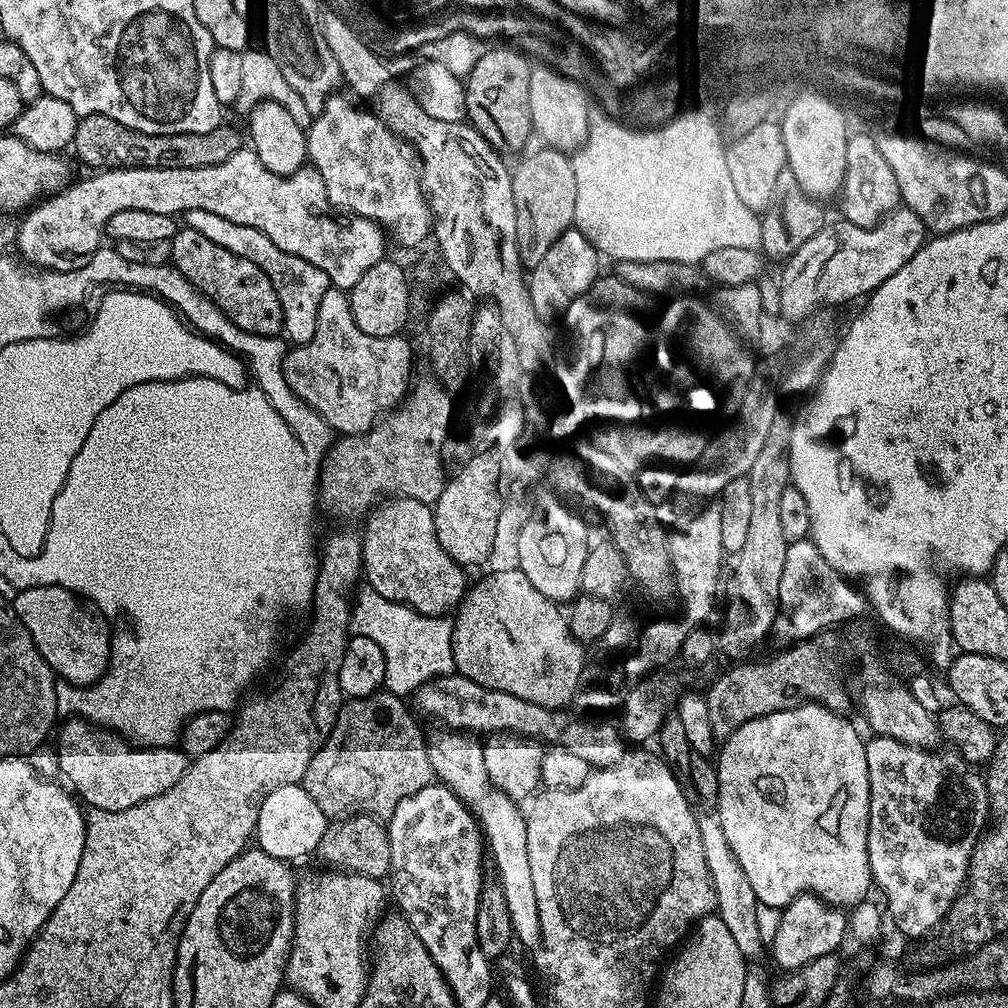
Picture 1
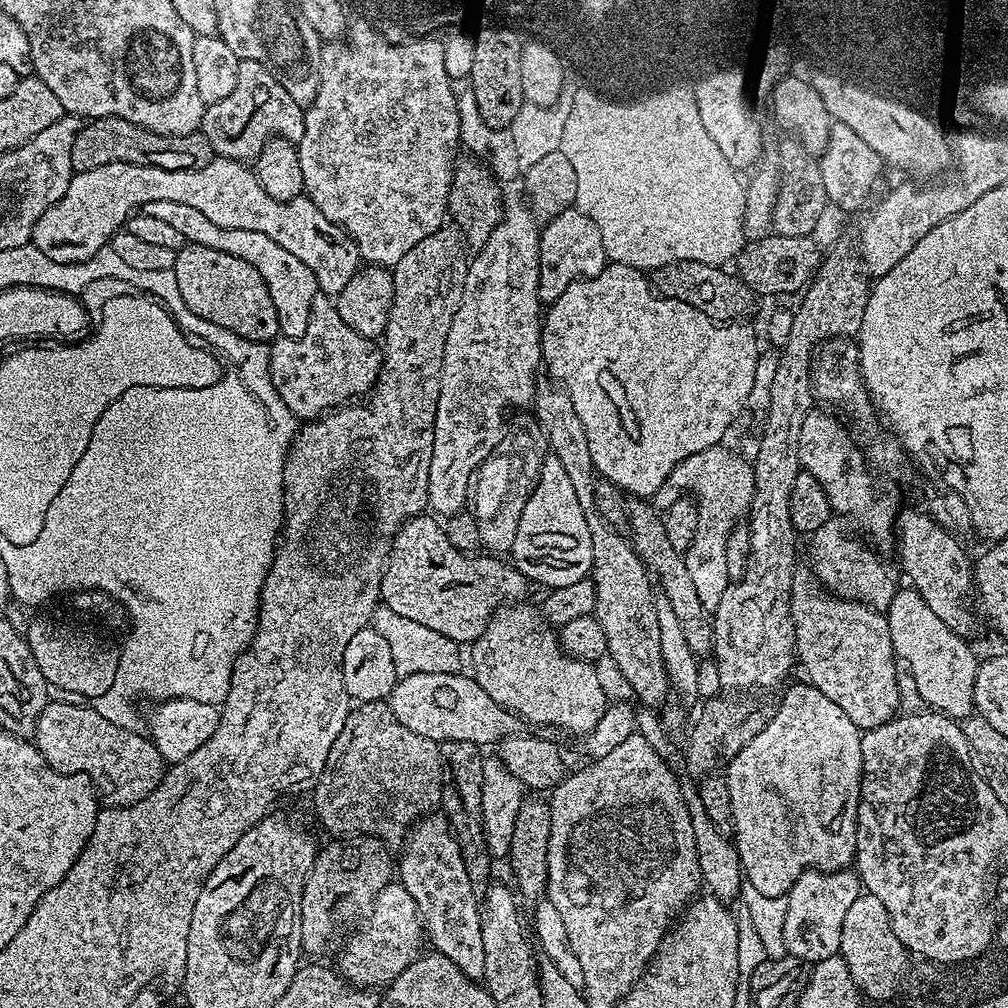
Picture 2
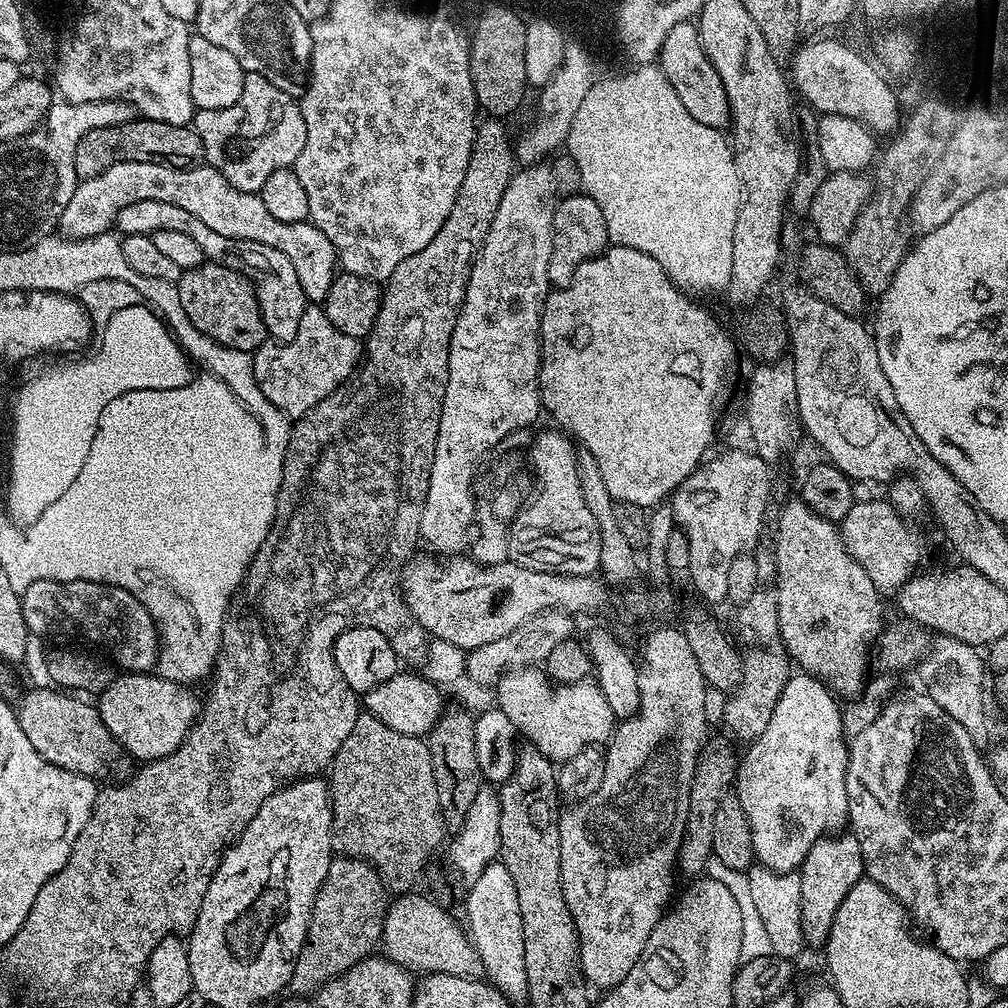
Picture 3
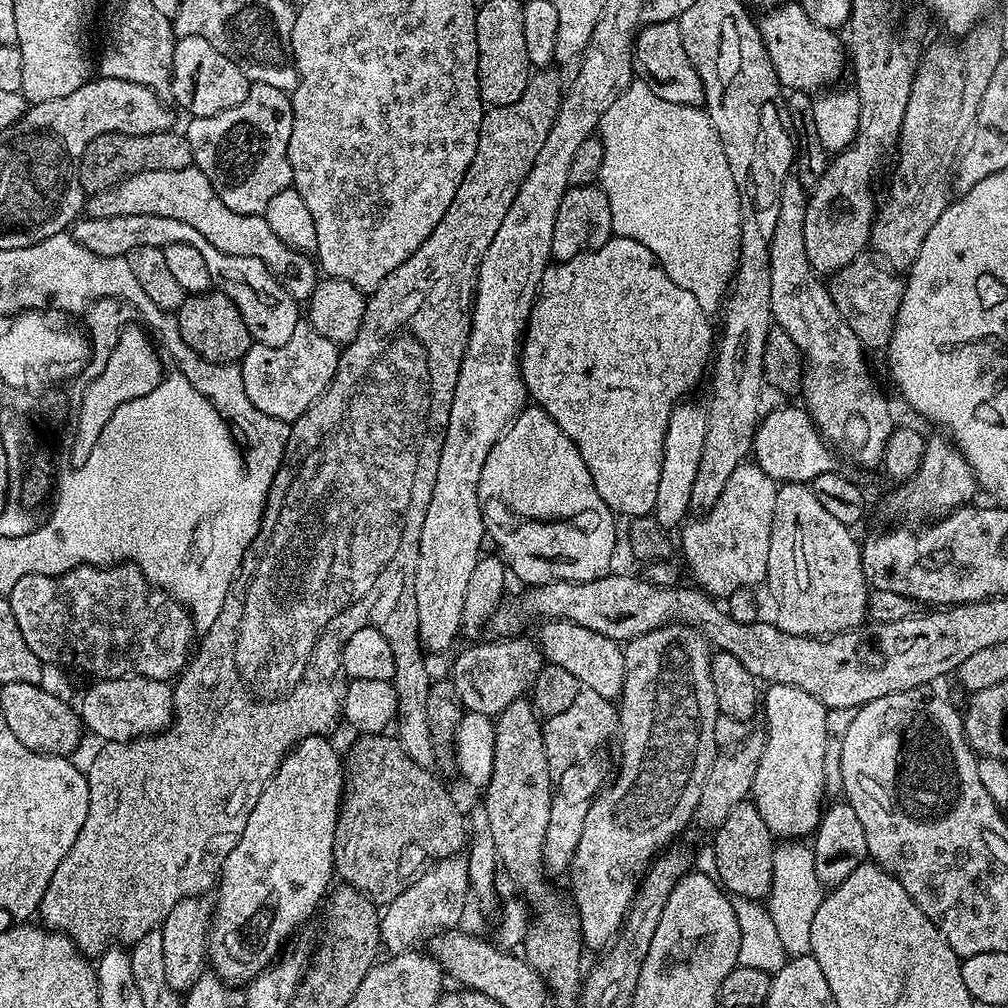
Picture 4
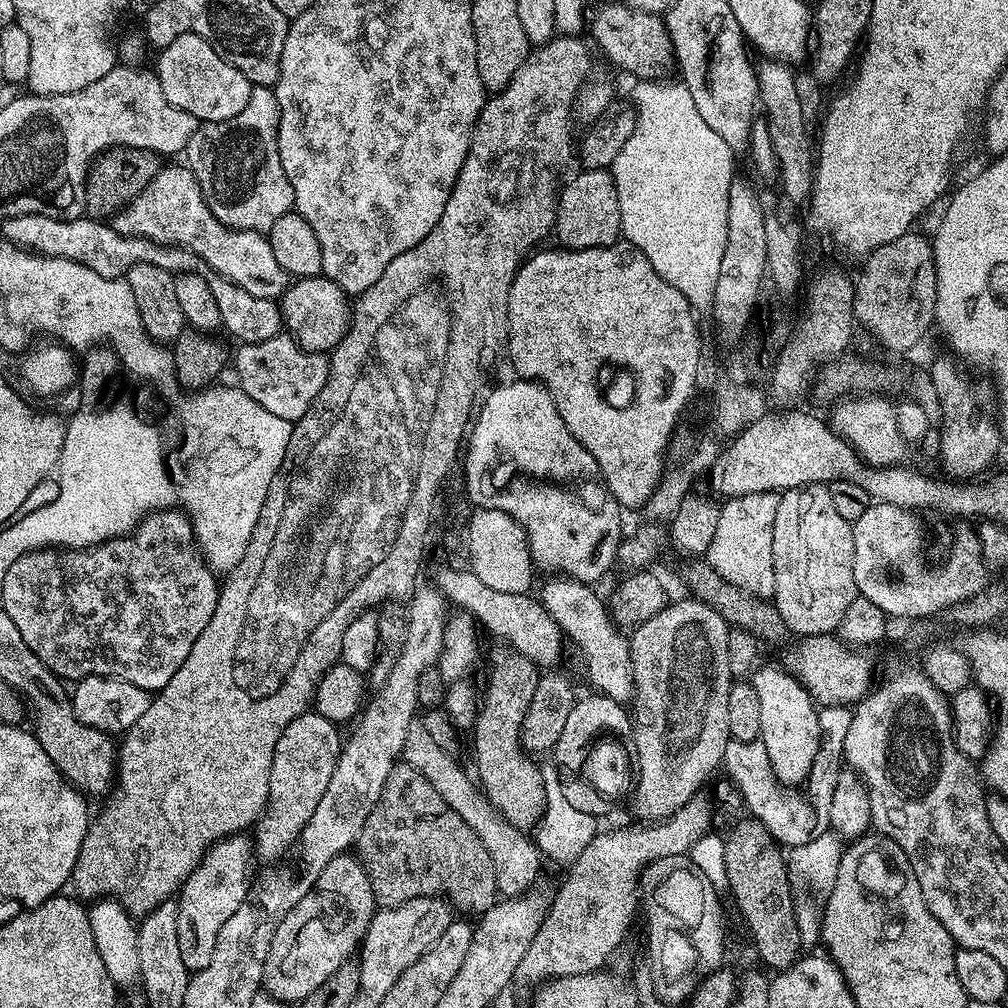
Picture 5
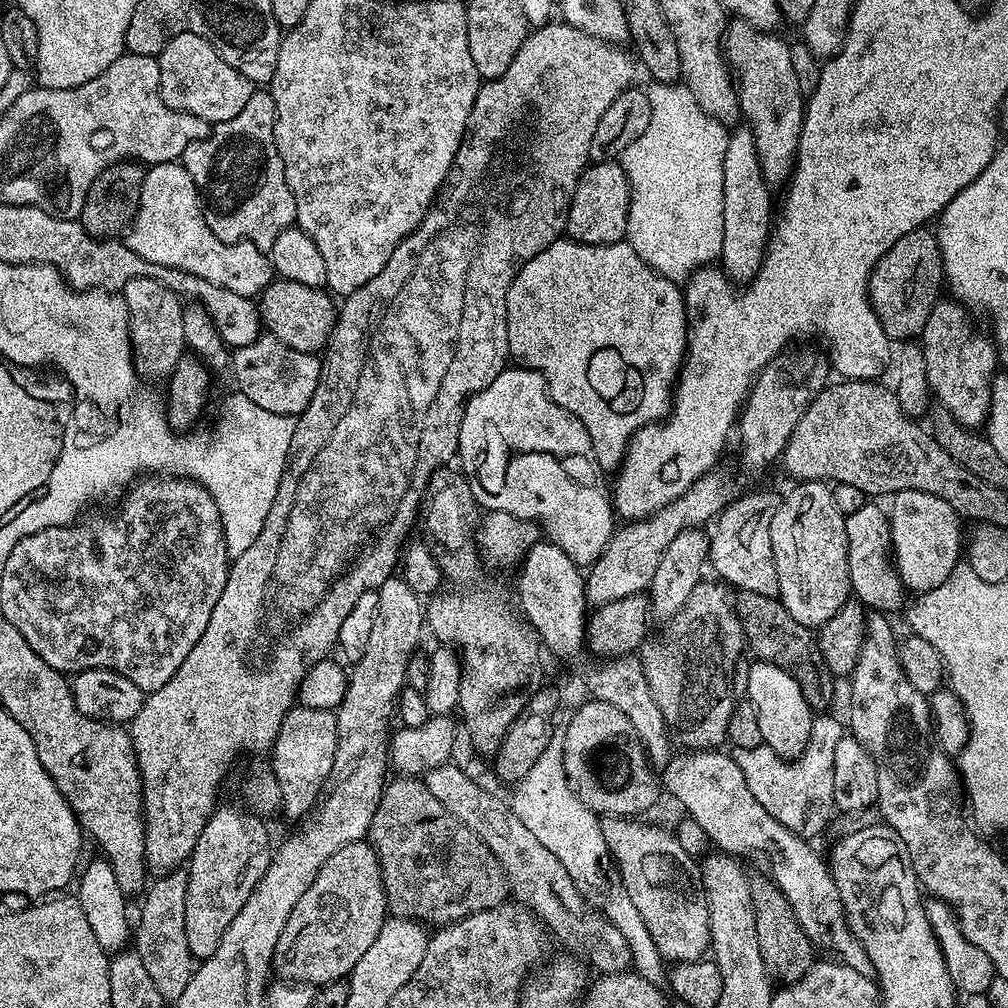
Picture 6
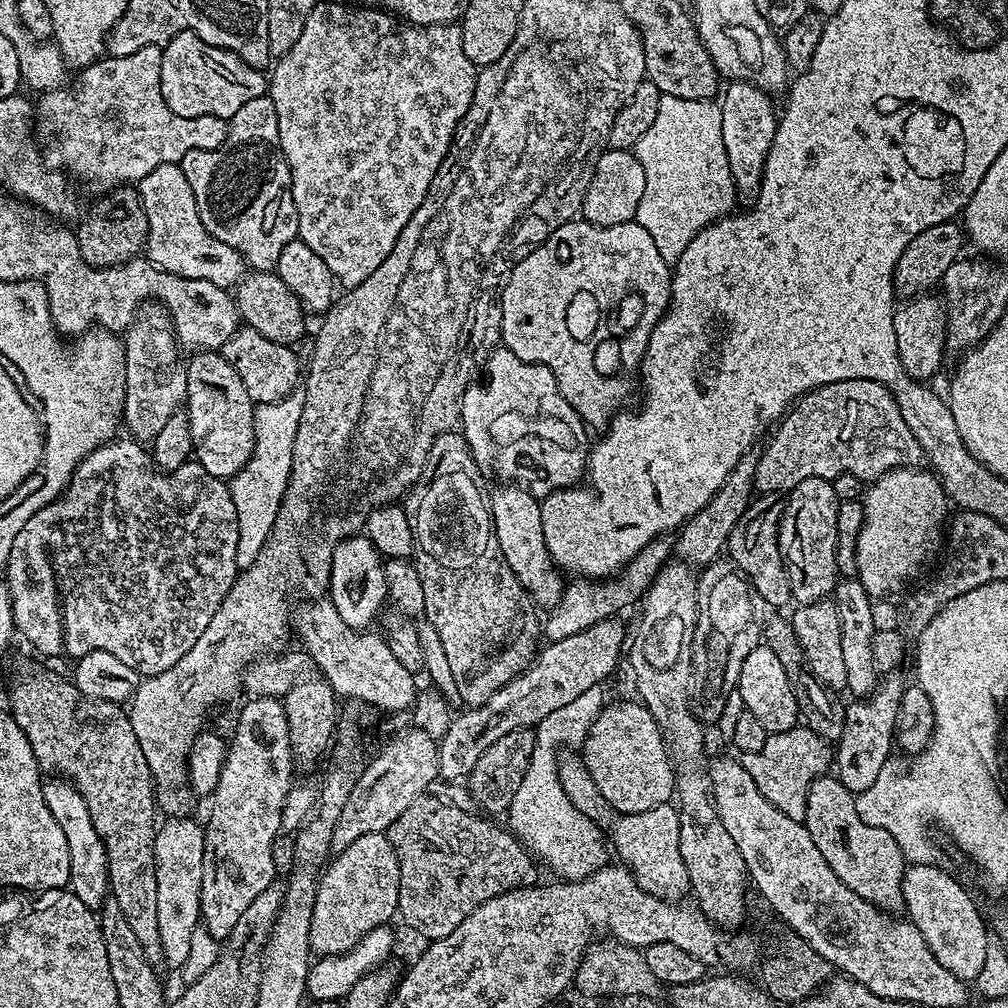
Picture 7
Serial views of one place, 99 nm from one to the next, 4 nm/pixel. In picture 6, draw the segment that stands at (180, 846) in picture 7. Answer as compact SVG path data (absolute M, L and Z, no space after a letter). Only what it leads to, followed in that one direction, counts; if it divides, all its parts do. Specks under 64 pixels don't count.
M173 870L167 874L160 874L147 885L143 893L144 905L140 908L140 921L134 924L134 951L142 958L146 971L154 980L161 998L171 1002L186 990L186 982L190 982L194 971L194 958L190 954L190 946L186 946L186 886L188 874L184 870Z

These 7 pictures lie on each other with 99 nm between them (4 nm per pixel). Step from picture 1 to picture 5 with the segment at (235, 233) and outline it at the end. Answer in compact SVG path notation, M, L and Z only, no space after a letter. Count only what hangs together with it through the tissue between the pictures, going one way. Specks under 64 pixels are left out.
M19 216L14 220L5 221L2 228L4 228L3 239L19 244L21 248L41 252L44 256L73 260L94 270L94 274L99 276L123 277L135 263L153 263L173 274L188 271L204 276L210 286L210 294L214 294L214 302L218 302L218 314L223 331L228 331L236 342L240 344L266 342L266 338L281 335L282 317L277 301L254 298L254 294L246 294L242 286L218 274L190 248L164 244L142 236L123 236L112 228L111 223L100 218L57 220L55 216Z

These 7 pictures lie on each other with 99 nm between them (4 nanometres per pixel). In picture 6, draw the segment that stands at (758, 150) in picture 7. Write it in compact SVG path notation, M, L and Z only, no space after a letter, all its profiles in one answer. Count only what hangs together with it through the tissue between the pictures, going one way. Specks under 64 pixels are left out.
M748 126L743 128L732 128L728 133L726 142L726 158L722 162L722 250L719 259L722 263L723 271L736 282L747 282L753 280L758 274L758 270L764 261L764 254L768 250L768 238L770 229L774 224L774 204L772 208L773 189L768 187L764 180L762 166L760 165L760 155L756 149L756 138L752 129Z

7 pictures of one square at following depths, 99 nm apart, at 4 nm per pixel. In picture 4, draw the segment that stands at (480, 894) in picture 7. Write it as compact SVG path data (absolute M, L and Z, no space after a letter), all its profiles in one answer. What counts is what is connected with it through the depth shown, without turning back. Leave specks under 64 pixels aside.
M364 734L359 737L360 741L352 748L352 753L346 756L346 793L342 798L340 809L340 817L336 820L336 833L334 834L334 846L332 847L332 859L334 861L334 872L337 877L340 876L345 885L356 888L359 892L364 893L373 900L377 906L386 906L394 898L398 898L398 894L402 894L402 890L406 890L414 882L418 882L418 878L422 878L422 874L427 868L444 860L447 856L455 856L461 851L460 847L466 844L466 816L458 805L452 801L452 796L435 780L429 769L423 768L414 762L414 758L410 758L410 754L401 746L399 739L392 734Z

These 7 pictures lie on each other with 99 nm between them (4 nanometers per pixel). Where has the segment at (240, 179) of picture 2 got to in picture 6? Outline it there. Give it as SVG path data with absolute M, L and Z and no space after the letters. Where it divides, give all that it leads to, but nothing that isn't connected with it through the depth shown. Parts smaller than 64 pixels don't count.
M180 162L153 164L145 171L138 210L136 217L127 229L126 243L130 250L134 250L134 254L138 254L138 258L142 258L148 264L158 264L182 270L187 272L189 276L197 276L214 286L234 290L234 294L259 297L265 286L272 283L274 279L272 261L265 253L258 250L258 246L254 246L248 240L227 244L216 237L214 230L210 230L204 217L200 189L197 188L194 178L190 178L190 174Z

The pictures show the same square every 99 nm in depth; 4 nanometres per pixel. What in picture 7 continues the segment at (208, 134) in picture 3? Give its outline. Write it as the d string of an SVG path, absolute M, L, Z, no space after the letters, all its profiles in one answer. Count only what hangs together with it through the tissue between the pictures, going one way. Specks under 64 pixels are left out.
M265 94L246 102L246 106L242 106L242 110L228 120L228 134L222 146L214 150L190 150L190 154L186 154L179 165L182 174L186 174L186 182L190 182L190 190L194 190L198 218L202 218L202 226L206 226L208 233L218 238L218 242L226 242L226 246L238 250L249 269L273 271L282 250L297 240L300 231L292 197L290 166L282 154L278 138L278 110L274 110L272 97Z

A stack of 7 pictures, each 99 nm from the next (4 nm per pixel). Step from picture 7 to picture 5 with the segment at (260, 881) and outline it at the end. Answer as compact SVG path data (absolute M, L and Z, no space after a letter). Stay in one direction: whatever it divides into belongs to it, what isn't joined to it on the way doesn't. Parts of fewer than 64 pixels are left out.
M237 834L229 836L227 840L219 840L190 874L190 878L186 878L175 897L178 910L178 951L189 973L202 970L210 963L210 958L214 954L214 942L218 942L218 930L222 930L226 918L230 918L230 914L234 914L234 910L238 910L238 906L242 906L249 899L248 859L251 858L252 852L254 853L254 844L246 837L247 835Z

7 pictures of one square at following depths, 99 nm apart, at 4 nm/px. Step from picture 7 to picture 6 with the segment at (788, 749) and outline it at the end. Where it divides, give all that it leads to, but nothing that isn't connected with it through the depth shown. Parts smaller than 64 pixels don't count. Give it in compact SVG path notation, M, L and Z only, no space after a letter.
M828 714L813 719L812 733L800 756L779 756L765 743L756 748L737 748L734 752L738 770L742 770L746 786L750 786L750 794L754 794L760 805L782 822L786 830L805 838L818 835L834 816L834 753L838 742L846 735L846 728L834 717L824 715Z

